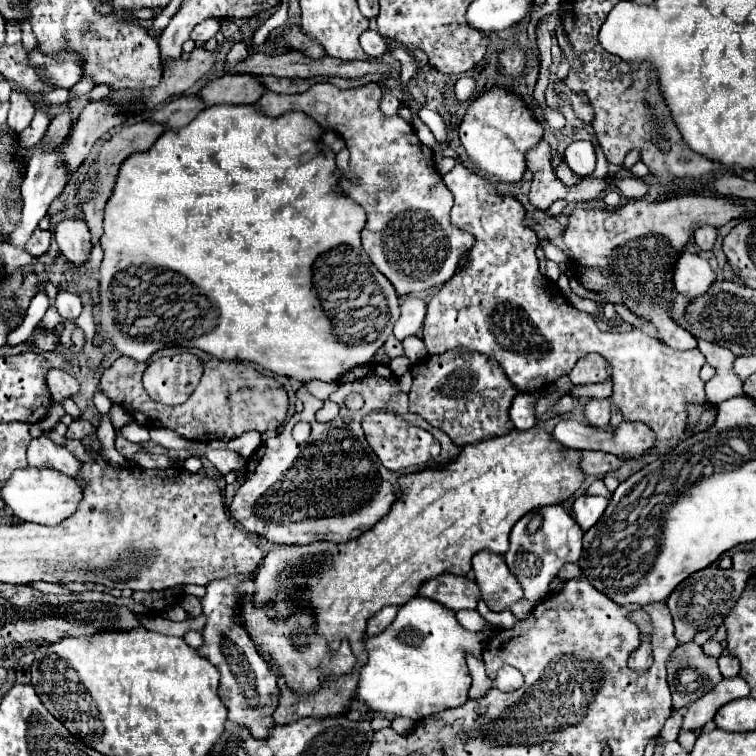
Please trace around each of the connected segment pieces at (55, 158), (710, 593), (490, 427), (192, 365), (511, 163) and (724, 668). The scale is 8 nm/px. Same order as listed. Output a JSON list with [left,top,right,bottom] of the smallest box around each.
[[8,146,68,248],[666,566,750,644],[408,350,518,446],[144,354,202,404],[458,88,544,184],[718,650,740,678]]

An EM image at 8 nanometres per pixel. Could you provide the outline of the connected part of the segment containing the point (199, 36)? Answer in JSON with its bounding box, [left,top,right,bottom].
[192,18,220,42]

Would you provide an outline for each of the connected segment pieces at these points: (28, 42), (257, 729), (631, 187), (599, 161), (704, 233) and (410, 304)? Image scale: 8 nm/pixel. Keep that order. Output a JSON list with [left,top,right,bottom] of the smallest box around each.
[[19,20,38,51],[198,574,280,740],[618,178,648,199],[578,145,608,180],[694,226,716,250],[394,296,428,342]]

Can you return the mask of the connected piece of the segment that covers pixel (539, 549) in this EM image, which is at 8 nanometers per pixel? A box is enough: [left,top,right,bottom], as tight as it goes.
[504,506,582,602]

